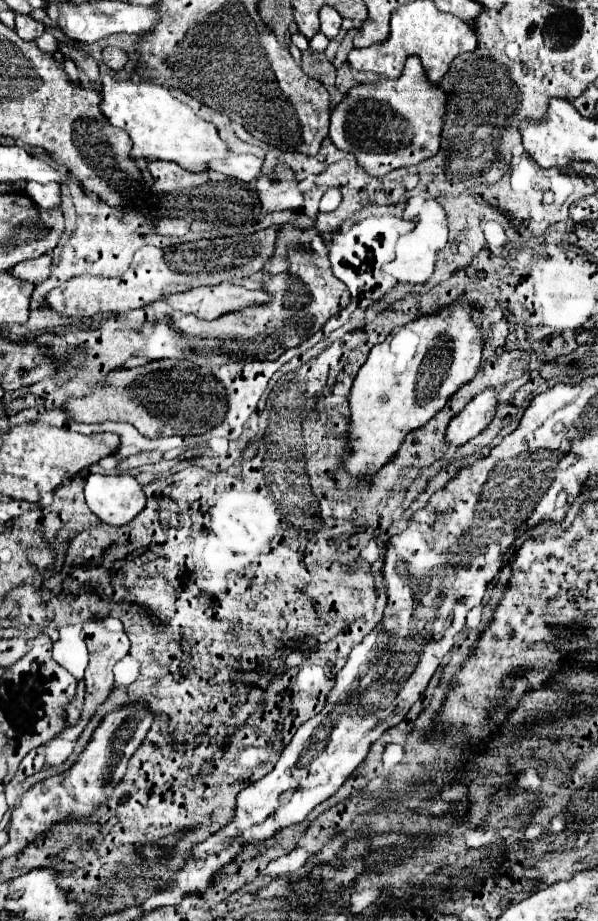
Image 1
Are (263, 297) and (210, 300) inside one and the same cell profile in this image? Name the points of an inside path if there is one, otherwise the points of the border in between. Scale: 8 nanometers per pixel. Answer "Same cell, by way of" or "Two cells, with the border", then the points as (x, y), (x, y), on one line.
Same cell, by way of (236, 301)

